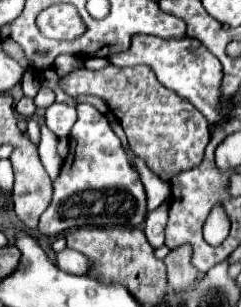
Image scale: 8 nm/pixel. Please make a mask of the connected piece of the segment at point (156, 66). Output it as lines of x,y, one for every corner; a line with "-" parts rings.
135,35
131,41
131,49
111,55
109,63
115,67
135,67
135,65
149,65
159,79
159,83
177,95
189,99
209,123
221,121
223,117
211,117
211,91
219,87
221,81
221,63
195,39
159,39
151,35

